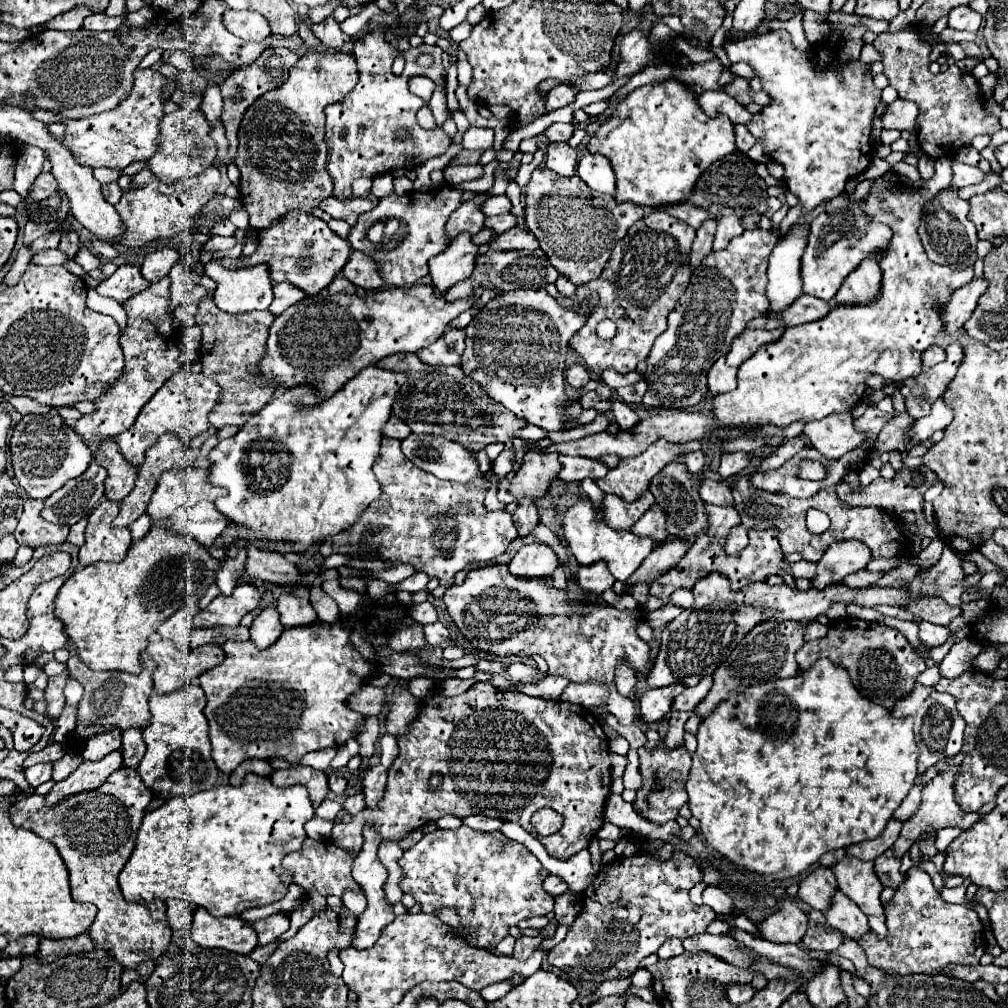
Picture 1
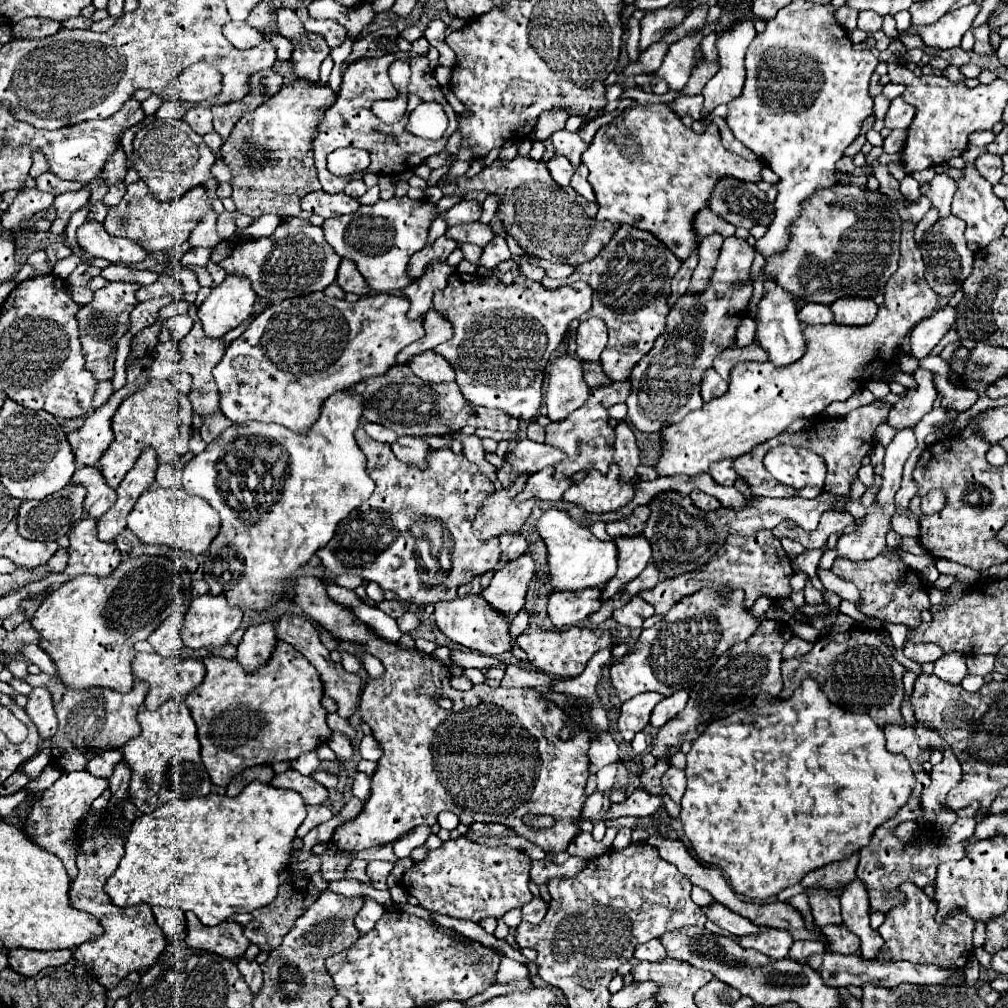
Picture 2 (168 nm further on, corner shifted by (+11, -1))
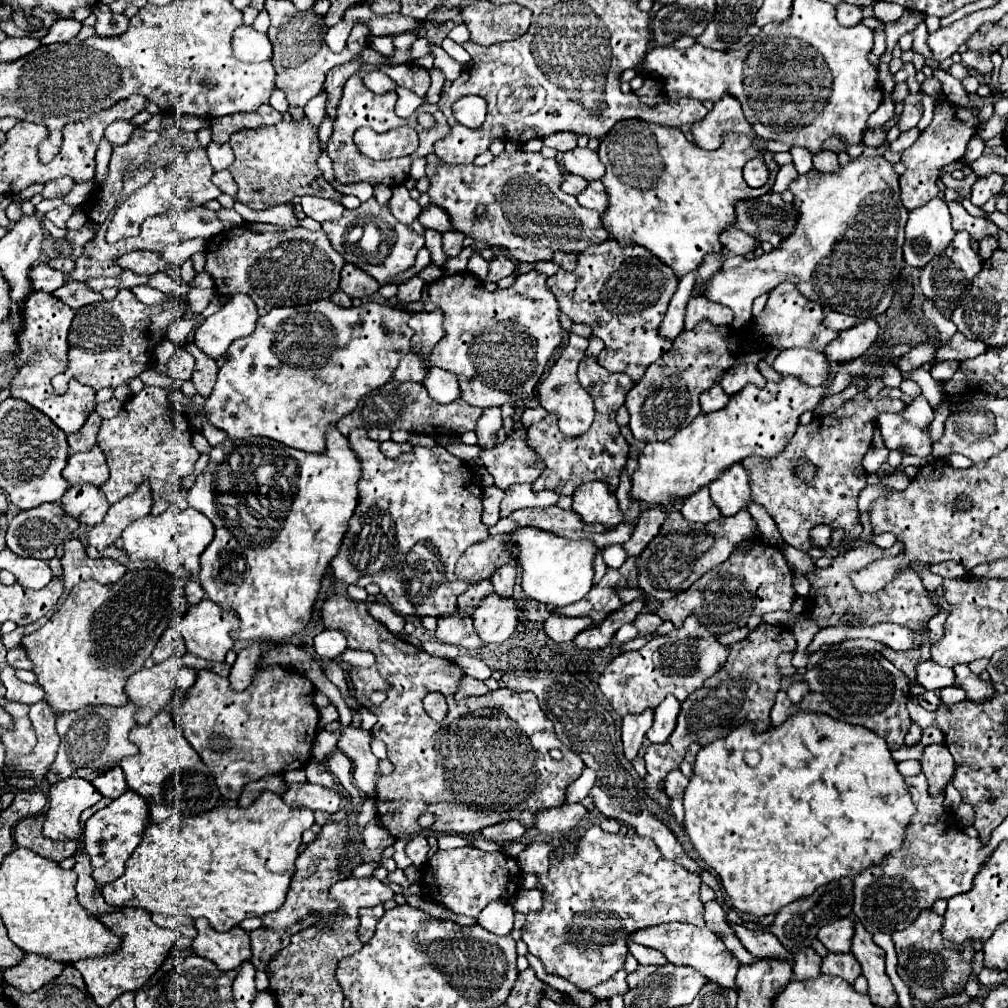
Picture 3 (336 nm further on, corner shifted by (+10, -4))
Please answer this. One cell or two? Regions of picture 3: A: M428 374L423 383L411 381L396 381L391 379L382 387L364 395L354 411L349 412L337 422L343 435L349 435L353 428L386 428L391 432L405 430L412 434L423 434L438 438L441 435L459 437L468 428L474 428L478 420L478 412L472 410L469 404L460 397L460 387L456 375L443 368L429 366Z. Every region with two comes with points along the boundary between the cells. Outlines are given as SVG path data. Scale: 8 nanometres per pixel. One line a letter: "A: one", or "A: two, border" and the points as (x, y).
A: two, border (423, 383), (422, 385), (427, 394), (438, 402), (448, 403), (453, 399), (458, 399)

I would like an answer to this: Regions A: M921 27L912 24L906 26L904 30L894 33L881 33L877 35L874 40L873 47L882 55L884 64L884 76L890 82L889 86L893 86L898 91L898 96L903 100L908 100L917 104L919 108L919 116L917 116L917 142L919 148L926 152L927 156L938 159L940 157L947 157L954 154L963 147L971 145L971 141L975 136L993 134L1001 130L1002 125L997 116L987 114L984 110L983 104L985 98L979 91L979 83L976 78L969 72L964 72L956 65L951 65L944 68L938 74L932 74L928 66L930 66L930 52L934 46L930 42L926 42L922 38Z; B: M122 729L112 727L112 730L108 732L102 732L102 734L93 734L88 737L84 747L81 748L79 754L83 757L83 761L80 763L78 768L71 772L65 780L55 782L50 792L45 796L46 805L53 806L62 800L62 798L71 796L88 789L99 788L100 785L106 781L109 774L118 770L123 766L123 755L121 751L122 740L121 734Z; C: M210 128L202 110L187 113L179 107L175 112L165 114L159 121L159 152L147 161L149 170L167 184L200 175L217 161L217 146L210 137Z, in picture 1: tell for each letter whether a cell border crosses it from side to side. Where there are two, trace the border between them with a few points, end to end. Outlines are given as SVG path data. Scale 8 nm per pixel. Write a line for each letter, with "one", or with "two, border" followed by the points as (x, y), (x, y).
A: one
B: two, border (120, 749), (109, 751), (99, 759), (83, 759)
C: one

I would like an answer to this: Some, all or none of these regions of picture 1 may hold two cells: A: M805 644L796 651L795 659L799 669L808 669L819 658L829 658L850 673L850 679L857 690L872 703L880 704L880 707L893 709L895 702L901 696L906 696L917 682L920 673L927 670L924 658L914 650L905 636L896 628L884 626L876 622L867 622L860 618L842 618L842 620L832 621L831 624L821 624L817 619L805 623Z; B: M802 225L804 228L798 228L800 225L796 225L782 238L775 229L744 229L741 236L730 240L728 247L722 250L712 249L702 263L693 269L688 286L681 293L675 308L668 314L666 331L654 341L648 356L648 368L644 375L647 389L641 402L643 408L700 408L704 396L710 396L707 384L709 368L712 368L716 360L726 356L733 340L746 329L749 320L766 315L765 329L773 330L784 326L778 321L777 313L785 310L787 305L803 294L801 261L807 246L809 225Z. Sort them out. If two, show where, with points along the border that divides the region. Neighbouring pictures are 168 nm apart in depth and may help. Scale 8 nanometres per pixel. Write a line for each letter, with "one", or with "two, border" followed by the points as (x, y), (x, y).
A: two, border (829, 626), (822, 637), (805, 641)
B: two, border (781, 238), (768, 257), (765, 291), (770, 306), (765, 314)

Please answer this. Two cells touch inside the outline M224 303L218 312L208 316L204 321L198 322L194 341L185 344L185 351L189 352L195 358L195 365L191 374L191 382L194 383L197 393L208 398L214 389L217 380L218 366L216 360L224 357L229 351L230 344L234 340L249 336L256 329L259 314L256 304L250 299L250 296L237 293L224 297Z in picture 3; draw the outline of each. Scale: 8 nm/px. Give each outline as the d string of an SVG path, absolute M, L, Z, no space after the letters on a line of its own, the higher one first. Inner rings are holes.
M237 293L224 297L218 312L198 322L194 341L210 359L224 357L234 340L249 336L256 329L259 314L250 296Z
M195 342L185 344L185 351L195 358L195 365L191 374L191 382L194 383L197 393L208 398L214 389L217 380L218 366L216 361L210 359L205 352L202 352Z

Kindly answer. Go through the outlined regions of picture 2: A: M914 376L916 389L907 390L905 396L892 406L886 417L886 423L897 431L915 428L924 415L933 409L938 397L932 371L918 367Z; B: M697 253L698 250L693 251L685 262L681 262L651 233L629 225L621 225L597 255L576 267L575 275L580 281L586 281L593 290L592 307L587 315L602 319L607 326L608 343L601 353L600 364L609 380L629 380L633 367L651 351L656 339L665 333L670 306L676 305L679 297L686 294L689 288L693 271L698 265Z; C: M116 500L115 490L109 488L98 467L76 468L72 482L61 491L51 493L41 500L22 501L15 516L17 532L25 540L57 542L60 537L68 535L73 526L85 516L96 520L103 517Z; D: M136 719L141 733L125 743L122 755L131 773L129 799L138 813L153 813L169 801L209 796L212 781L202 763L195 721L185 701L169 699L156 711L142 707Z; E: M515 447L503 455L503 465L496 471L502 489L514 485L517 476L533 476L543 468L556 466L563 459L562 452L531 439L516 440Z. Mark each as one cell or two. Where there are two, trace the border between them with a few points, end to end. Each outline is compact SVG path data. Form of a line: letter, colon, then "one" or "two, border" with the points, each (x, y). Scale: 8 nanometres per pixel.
A: one
B: two, border (682, 262), (671, 280), (667, 297), (669, 306)
C: two, border (72, 482), (80, 485), (85, 490), (82, 500), (82, 508), (85, 515)
D: one
E: one

